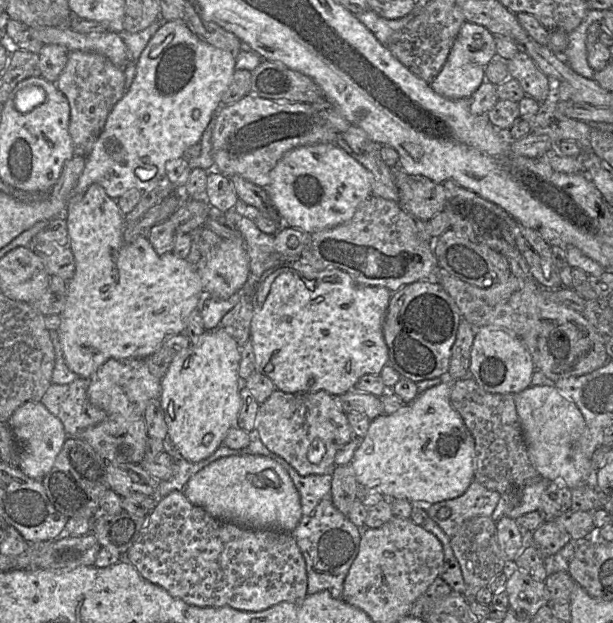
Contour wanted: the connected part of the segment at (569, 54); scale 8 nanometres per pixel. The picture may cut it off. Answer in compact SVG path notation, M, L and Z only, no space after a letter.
M584 18L579 26L569 34L568 46L560 56L573 71L587 79L592 79L595 71L587 61L586 37L588 27L589 18Z

